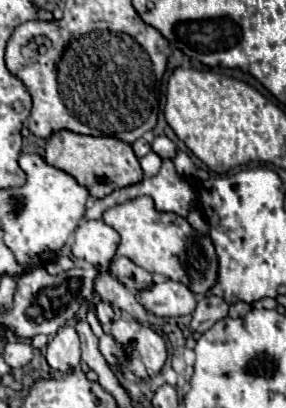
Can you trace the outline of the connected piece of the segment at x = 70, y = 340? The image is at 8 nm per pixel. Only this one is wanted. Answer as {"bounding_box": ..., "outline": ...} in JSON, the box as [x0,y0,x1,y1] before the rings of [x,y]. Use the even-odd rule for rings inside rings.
{"bounding_box":[46,326,80,374],"outline":[[[64,326],[50,338],[46,360],[52,370],[64,374],[74,370],[80,364],[80,340],[72,326]]]}

